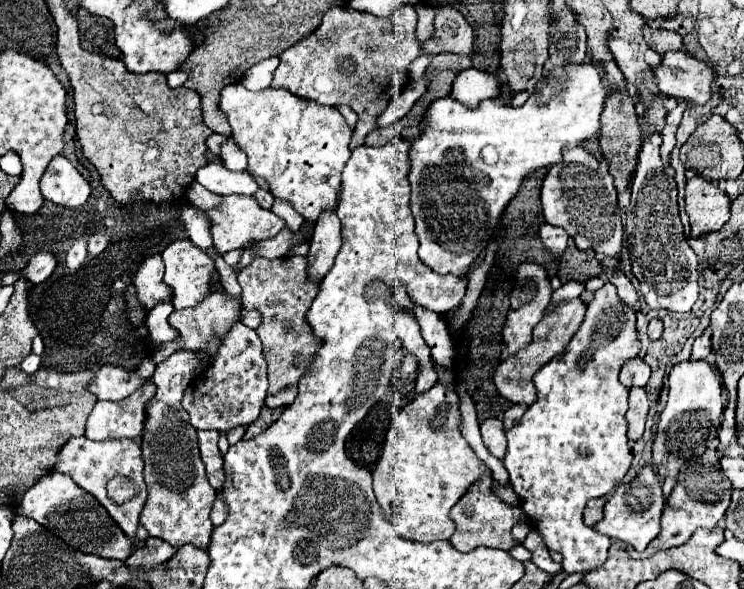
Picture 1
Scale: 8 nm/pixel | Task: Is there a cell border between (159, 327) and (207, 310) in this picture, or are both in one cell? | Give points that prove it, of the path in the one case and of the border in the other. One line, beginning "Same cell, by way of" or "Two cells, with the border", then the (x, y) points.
Two cells, with the border (150, 350), (180, 338), (180, 332), (175, 327), (172, 327), (172, 324), (168, 321), (170, 315), (175, 311)

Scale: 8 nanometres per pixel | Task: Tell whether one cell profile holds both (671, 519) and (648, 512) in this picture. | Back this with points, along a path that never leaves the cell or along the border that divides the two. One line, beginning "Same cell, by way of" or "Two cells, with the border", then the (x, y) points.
Two cells, with the border (625, 546), (632, 546), (639, 552), (649, 547), (649, 544), (660, 534), (661, 516), (665, 507), (665, 500)

